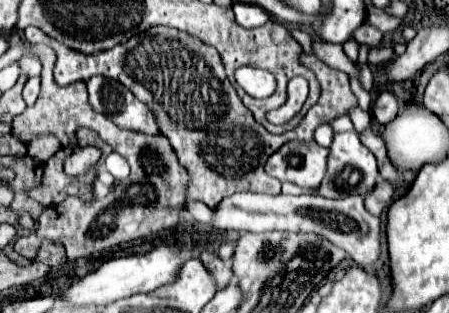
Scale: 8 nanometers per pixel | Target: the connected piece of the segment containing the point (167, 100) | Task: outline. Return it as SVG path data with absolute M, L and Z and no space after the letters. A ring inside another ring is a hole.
M29 26L25 38L29 43L45 43L55 49L55 81L73 83L87 81L91 75L103 73L131 89L155 115L159 131L171 141L179 163L189 171L191 181L187 187L187 197L201 201L207 207L217 207L217 203L237 191L253 193L281 193L281 181L265 173L265 161L287 141L313 141L313 133L319 125L331 123L333 119L347 115L349 109L357 107L357 99L349 87L349 77L343 71L329 69L315 55L309 55L309 69L321 83L321 99L309 109L301 125L283 135L271 135L261 127L251 111L241 105L235 87L225 75L221 55L215 47L201 43L189 33L181 33L169 27L151 27L147 33L131 37L131 43L117 45L109 51L85 55L77 53L61 43L53 43L41 29Z

